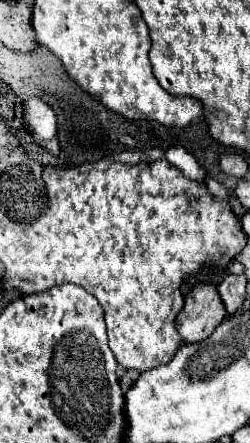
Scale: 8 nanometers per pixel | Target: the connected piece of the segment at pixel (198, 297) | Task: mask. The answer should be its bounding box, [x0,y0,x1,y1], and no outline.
[175,282,227,344]

